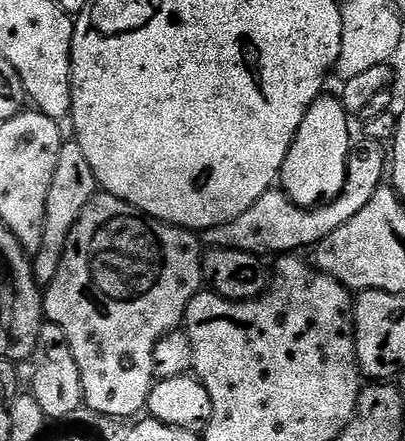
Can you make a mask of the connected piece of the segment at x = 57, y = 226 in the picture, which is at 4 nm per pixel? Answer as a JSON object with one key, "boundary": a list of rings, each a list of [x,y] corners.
{"boundary":[[[66,139],[62,142],[62,150],[56,159],[54,174],[50,179],[50,186],[46,192],[46,214],[42,224],[42,246],[33,254],[32,268],[34,279],[39,286],[49,285],[56,275],[62,252],[66,246],[66,239],[70,234],[76,219],[80,217],[86,204],[94,198],[99,188],[98,180],[94,177],[92,167],[88,167],[88,159],[84,159],[84,151],[80,151],[77,141]]]}

